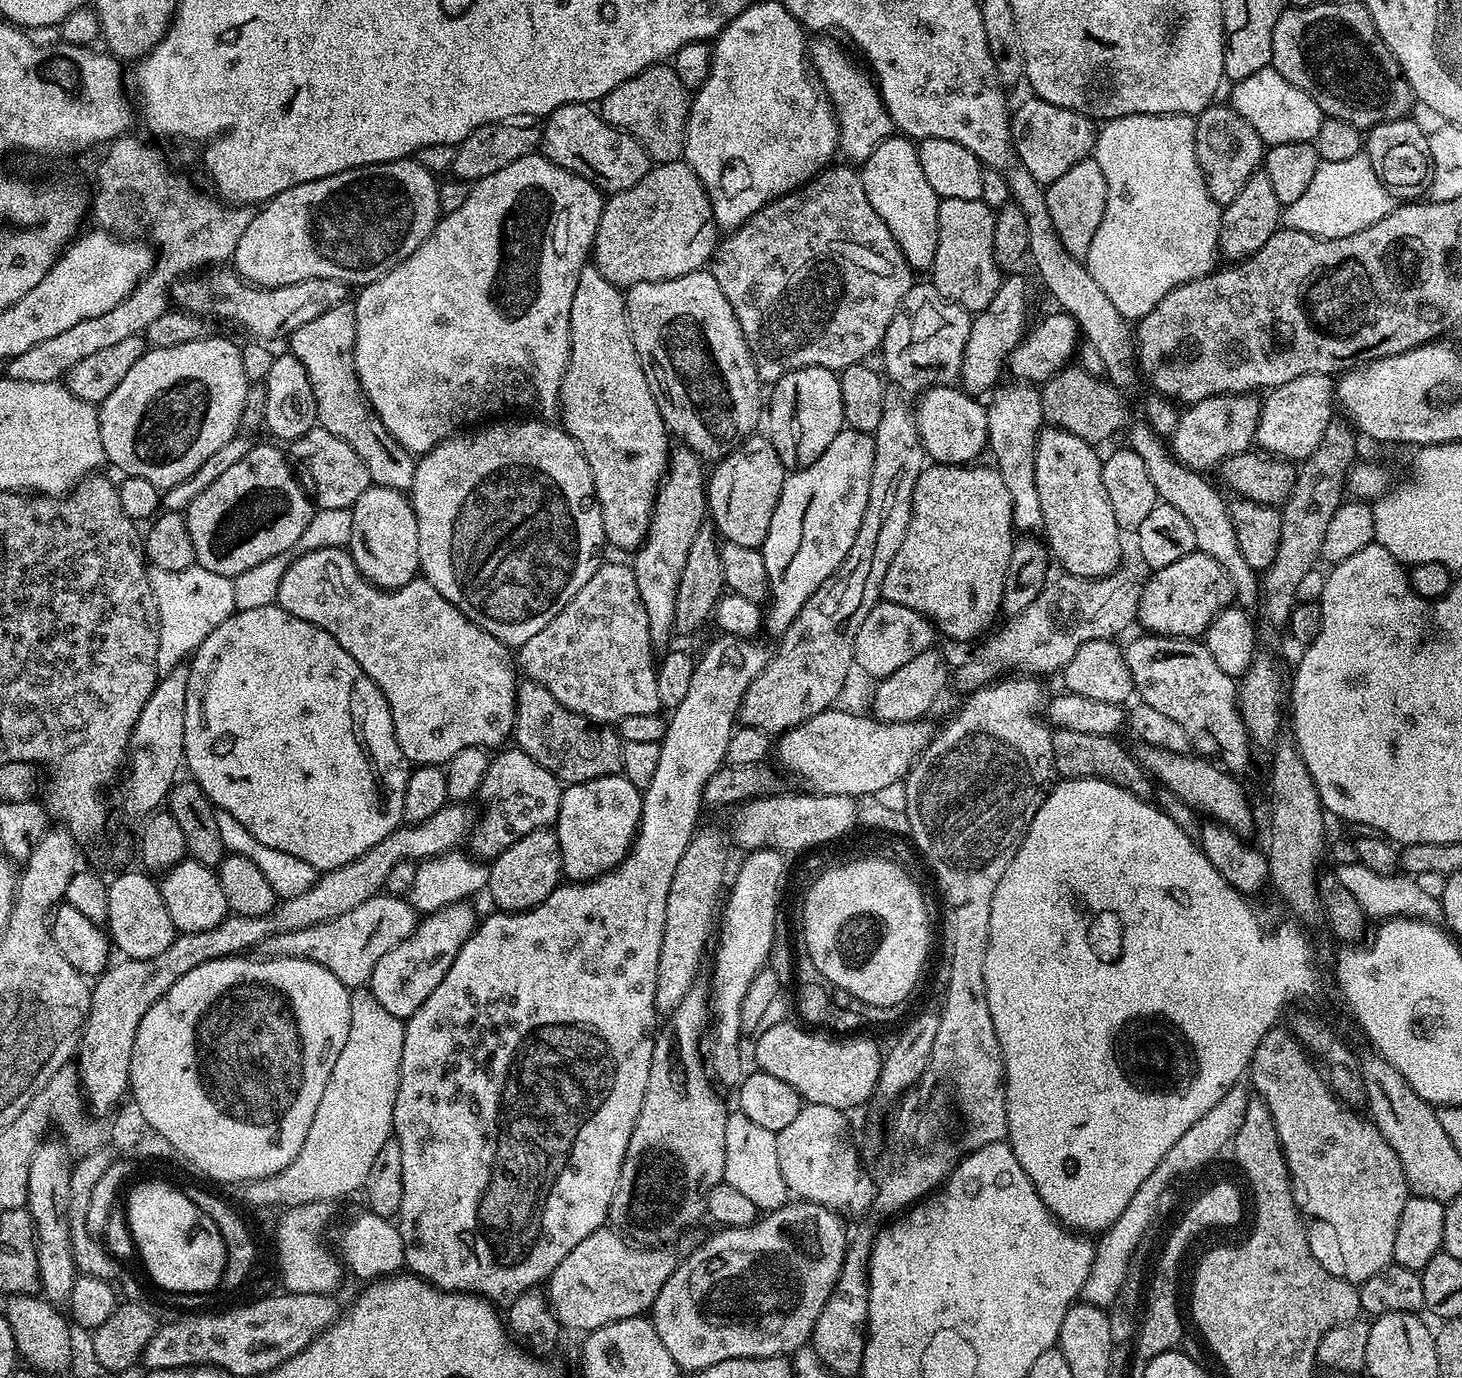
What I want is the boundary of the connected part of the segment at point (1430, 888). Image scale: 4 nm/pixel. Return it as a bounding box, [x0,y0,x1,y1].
[1334,863,1445,922]

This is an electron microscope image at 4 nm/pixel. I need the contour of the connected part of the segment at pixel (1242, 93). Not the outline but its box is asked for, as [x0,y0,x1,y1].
[1230,66,1326,145]

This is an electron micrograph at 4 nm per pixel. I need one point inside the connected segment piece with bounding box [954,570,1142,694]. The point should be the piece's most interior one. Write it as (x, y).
(1070, 610)

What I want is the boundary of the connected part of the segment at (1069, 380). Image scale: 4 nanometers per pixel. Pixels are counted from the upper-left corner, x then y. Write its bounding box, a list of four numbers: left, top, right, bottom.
[1040,366,1127,446]

